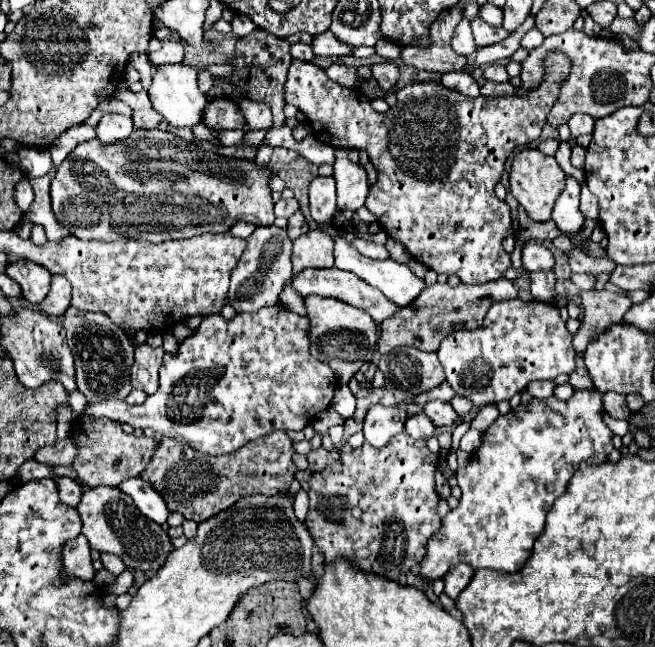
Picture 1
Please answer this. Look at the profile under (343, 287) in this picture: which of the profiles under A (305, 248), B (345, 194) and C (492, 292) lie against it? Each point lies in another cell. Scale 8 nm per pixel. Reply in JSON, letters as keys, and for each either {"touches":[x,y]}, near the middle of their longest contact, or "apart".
{"A":{"touches":[313,268]},"B":"apart","C":{"touches":[390,316]}}

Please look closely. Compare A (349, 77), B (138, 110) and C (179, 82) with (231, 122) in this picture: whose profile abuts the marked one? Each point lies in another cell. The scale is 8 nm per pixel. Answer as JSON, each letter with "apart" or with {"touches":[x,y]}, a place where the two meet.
{"A":"apart","B":"apart","C":{"touches":[204,112]}}

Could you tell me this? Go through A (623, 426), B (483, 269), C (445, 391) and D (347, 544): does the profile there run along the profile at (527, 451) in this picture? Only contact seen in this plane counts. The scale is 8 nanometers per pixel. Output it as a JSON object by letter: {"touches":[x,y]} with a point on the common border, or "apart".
{"A":{"touches":[605,422]},"B":"apart","C":"apart","D":{"touches":[426,544]}}

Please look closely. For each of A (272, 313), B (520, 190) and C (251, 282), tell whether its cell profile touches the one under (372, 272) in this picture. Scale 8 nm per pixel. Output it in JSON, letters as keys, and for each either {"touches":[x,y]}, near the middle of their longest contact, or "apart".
{"A":"apart","B":"apart","C":"apart"}

